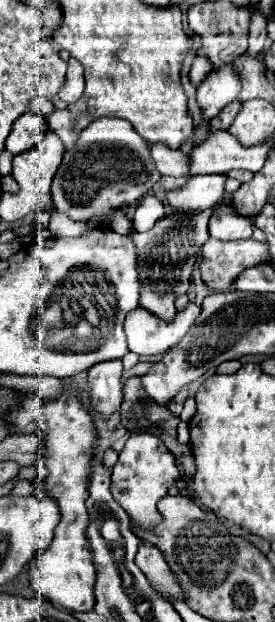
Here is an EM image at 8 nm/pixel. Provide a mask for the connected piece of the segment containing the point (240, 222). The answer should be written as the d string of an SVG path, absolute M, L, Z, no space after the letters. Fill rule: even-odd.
M222 203L220 207L216 207L214 215L210 217L208 231L210 231L210 237L220 239L220 241L248 239L252 237L252 221L232 211L228 203Z

